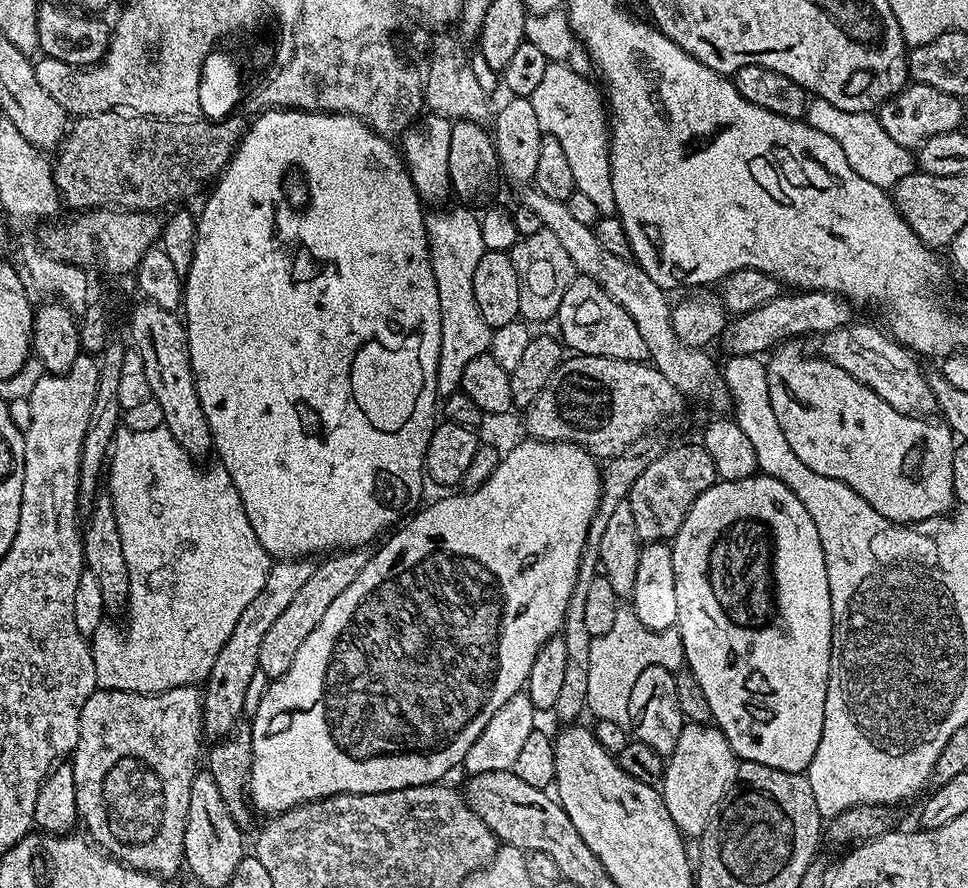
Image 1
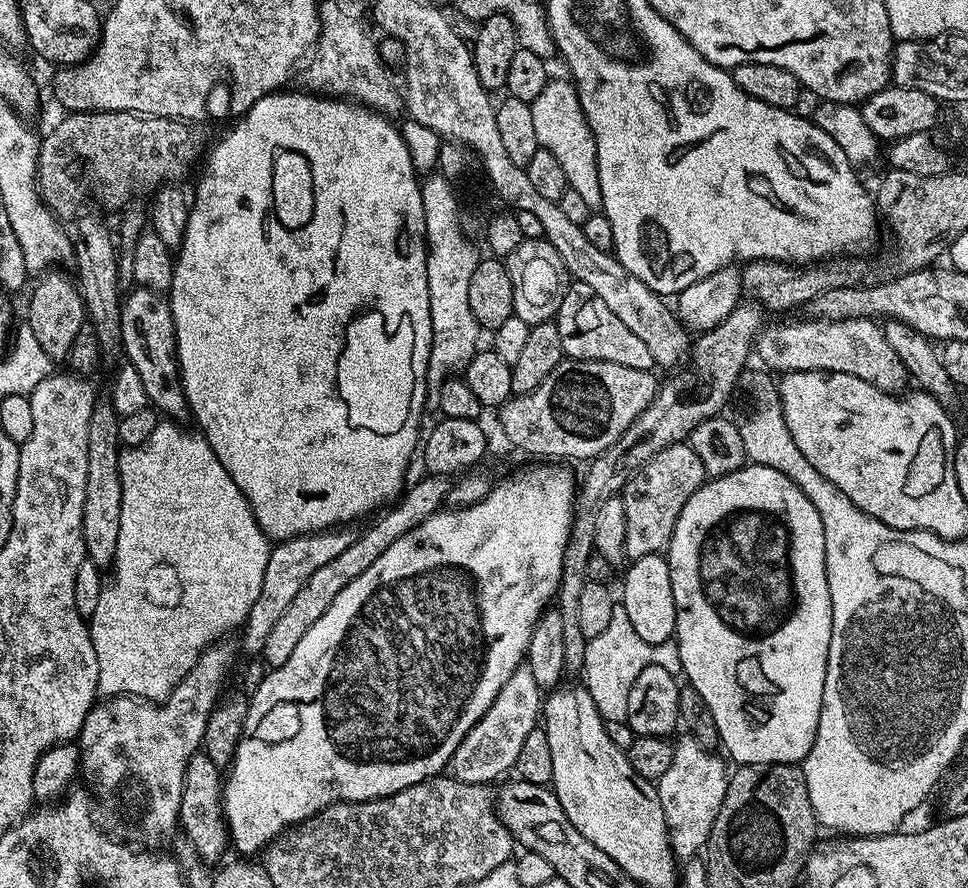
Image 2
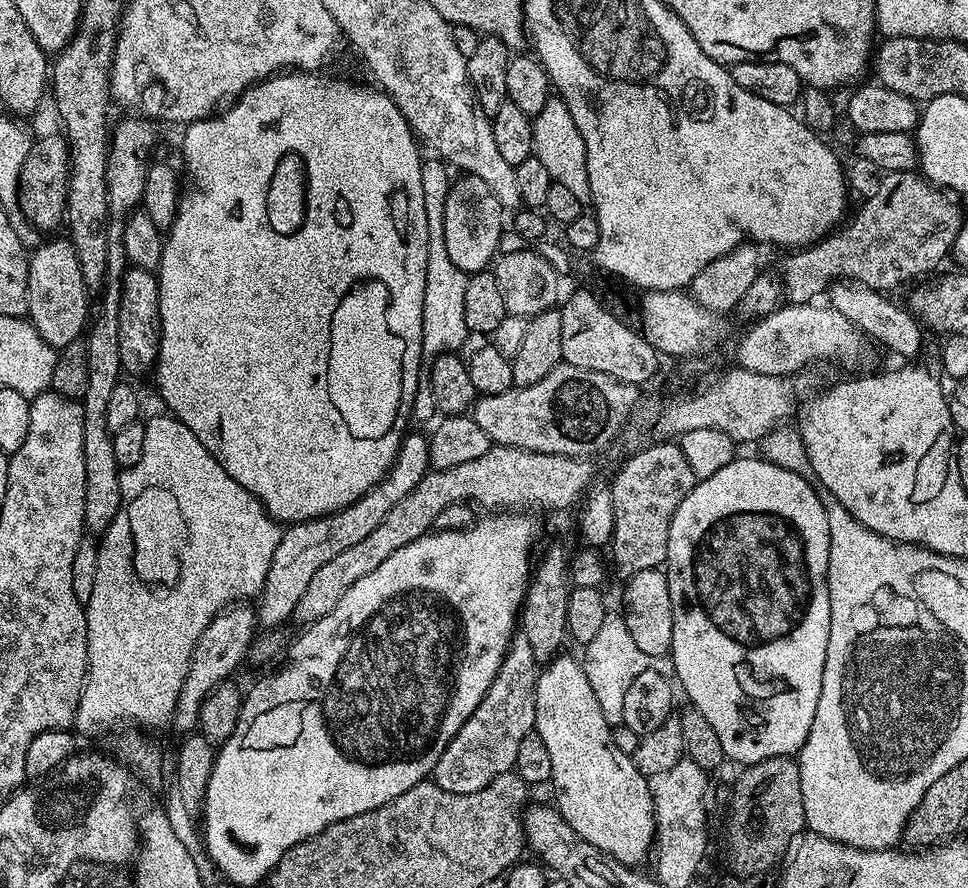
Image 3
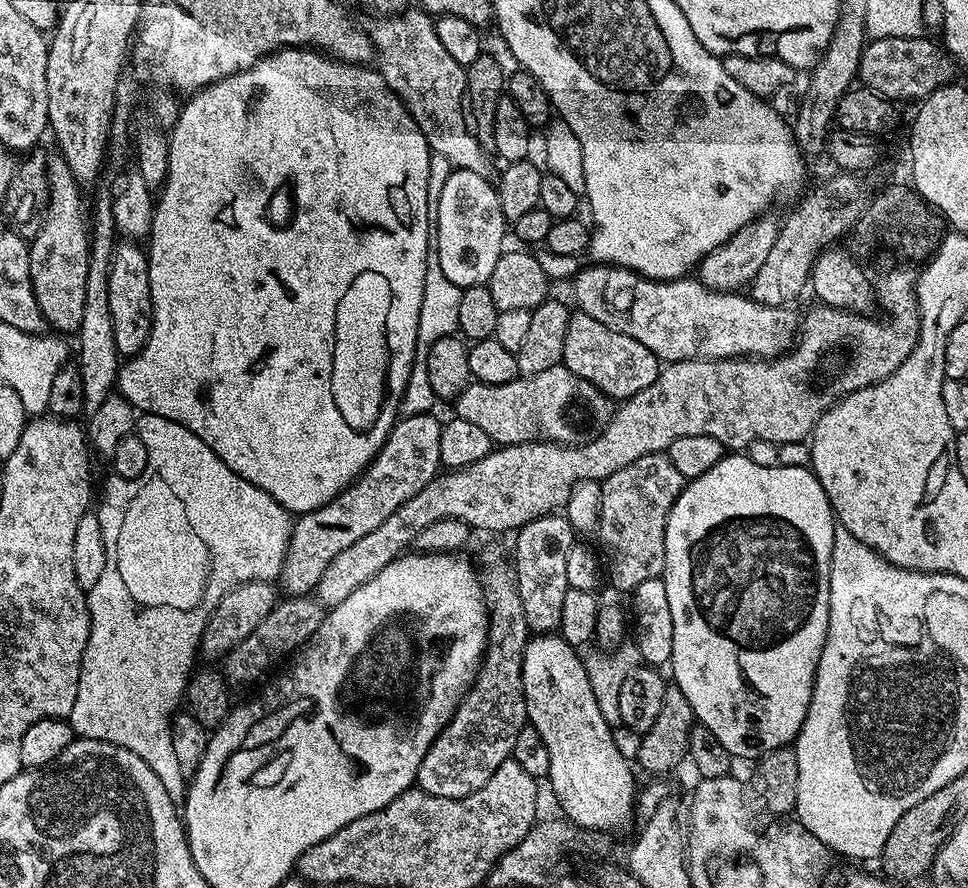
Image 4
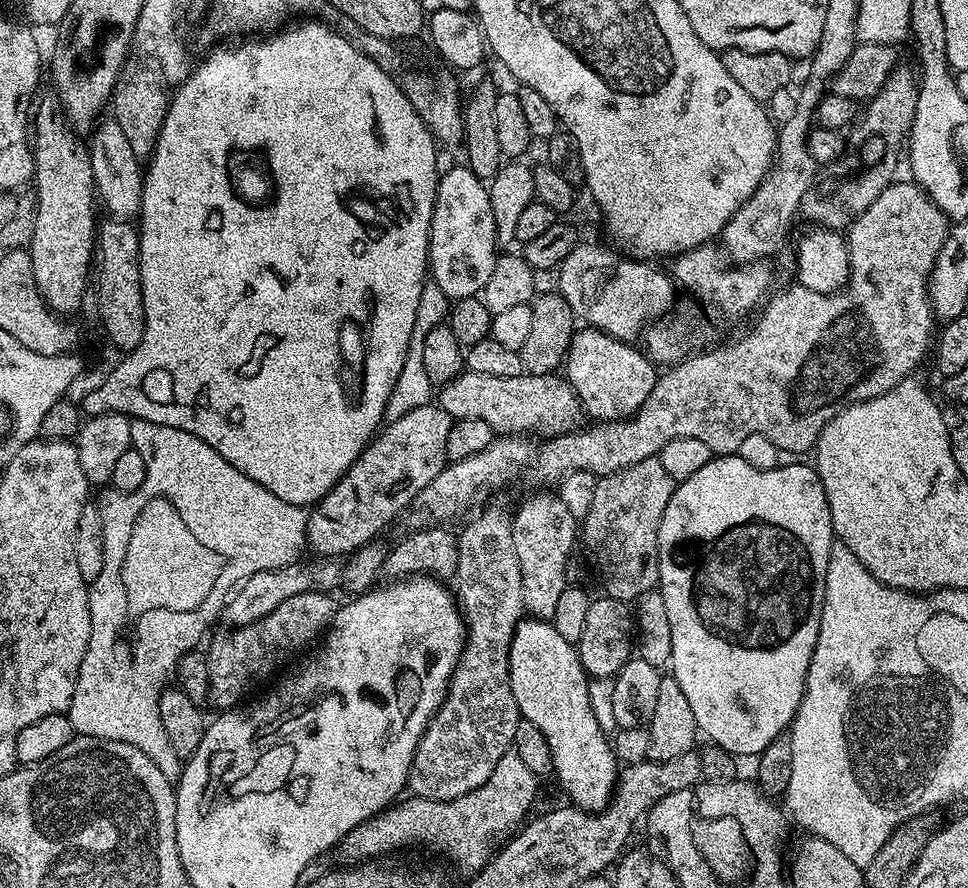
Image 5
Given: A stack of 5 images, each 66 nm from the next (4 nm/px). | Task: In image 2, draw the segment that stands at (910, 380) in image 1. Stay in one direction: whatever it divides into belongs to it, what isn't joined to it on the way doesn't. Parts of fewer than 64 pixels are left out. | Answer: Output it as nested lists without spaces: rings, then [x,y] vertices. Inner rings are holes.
[[[803,318],[804,320],[792,320],[789,324],[769,323],[757,335],[754,341],[755,355],[760,355],[760,360],[765,369],[776,374],[785,372],[841,372],[842,374],[854,374],[854,378],[862,378],[862,382],[870,382],[870,386],[878,386],[883,392],[900,394],[905,391],[910,377],[906,366],[894,354],[890,342],[884,336],[883,327],[875,319],[863,320],[821,320],[819,318]]]

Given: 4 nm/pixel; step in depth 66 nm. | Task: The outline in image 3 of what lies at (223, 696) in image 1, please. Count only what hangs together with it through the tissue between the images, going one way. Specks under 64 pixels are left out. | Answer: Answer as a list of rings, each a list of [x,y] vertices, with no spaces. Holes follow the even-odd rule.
[[[405,435],[400,442],[395,464],[384,479],[365,496],[337,512],[313,520],[303,520],[300,524],[287,525],[281,531],[274,558],[270,558],[270,570],[266,570],[266,582],[255,605],[259,627],[264,630],[276,630],[281,627],[279,624],[291,621],[295,617],[298,601],[301,600],[306,585],[310,583],[310,578],[314,578],[315,572],[321,566],[326,566],[330,558],[342,554],[342,550],[362,542],[362,538],[373,532],[378,522],[382,522],[382,518],[386,518],[386,514],[390,514],[390,510],[394,510],[394,506],[398,506],[398,502],[402,502],[402,498],[406,498],[406,494],[410,494],[410,490],[414,490],[414,486],[418,486],[418,482],[422,482],[422,478],[429,471],[428,436]]]

